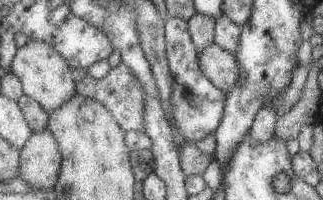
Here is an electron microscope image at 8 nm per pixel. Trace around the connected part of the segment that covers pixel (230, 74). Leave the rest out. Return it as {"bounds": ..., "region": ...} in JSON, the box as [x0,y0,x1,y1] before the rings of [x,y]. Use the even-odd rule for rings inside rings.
{"bounds":[197,43,239,93],"region":[[[216,43],[207,44],[197,54],[197,59],[202,74],[223,93],[237,81],[239,70],[234,55]]]}

